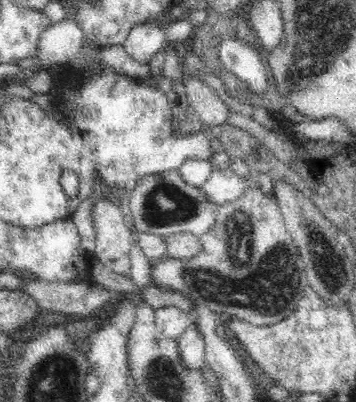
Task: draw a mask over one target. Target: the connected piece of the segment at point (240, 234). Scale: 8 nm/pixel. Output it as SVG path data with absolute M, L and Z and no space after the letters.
M256 189L242 198L217 207L213 229L198 235L202 242L201 253L191 259L164 259L152 264L152 285L180 292L192 301L204 304L217 315L229 313L242 322L254 326L272 326L282 322L298 309L304 290L309 287L306 267L301 254L288 233L280 206L274 197L268 197Z

